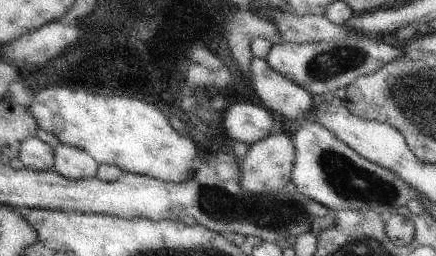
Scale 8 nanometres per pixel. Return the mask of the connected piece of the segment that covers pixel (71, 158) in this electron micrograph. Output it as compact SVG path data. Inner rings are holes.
M59 144L55 148L53 170L59 175L79 181L94 178L99 164L86 151L72 145Z

